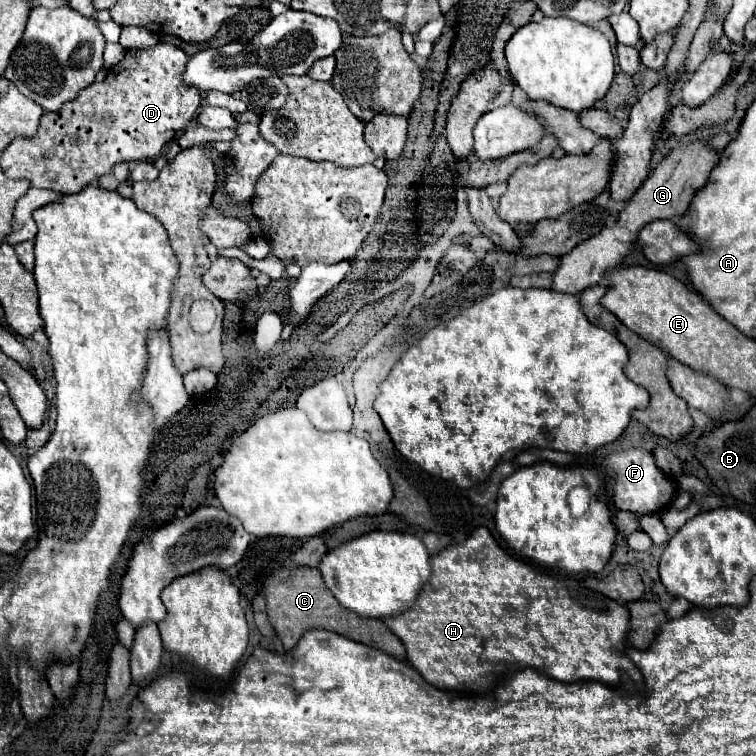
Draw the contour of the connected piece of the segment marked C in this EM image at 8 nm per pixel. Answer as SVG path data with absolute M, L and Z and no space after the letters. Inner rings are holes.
M297 567L297 569L273 571L265 579L265 599L267 599L269 619L279 639L283 641L285 651L291 651L307 629L321 627L337 635L343 635L347 639L353 639L357 643L363 643L371 649L379 649L399 661L405 661L403 643L387 629L387 625L381 619L359 619L359 615L347 611L347 607L339 607L337 599L331 595L331 591L327 591L327 585L323 583L323 577L317 569Z

